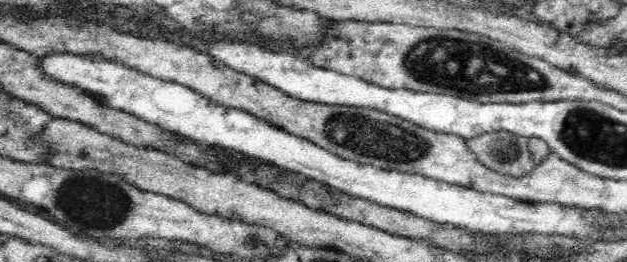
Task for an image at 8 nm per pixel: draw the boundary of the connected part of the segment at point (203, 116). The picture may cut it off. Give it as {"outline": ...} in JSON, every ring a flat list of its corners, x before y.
{"outline":[[53,52,39,57,38,61,40,61,40,73,43,73,44,78,52,78,53,81,59,81,61,85,76,86,89,97,95,97,113,109,133,114,135,117,158,125,163,130,193,138,199,144,220,146,226,151,238,152,256,160,274,164,281,170,299,173,304,179,320,181,353,197,362,197,363,200,378,205,399,209,401,212,413,213,413,215,425,217,429,221,437,221,441,225,457,225,461,229,481,233,517,233,518,235,547,233,550,236,585,237,585,231,591,225,593,215,595,215,595,211,581,211,579,207,578,209,567,209,562,204,553,204,552,202,519,202,516,198,503,197,493,193,479,193,477,190,465,189,465,186,449,185,443,181,429,179,416,173,401,173,397,170,379,169,373,165,349,161,333,155,328,150,307,141,305,138,293,134,289,135,285,130,281,131,276,126,269,125,269,122,263,121,252,113,216,104,213,100,203,97,186,85,153,77,122,63,107,61,102,56]]}

